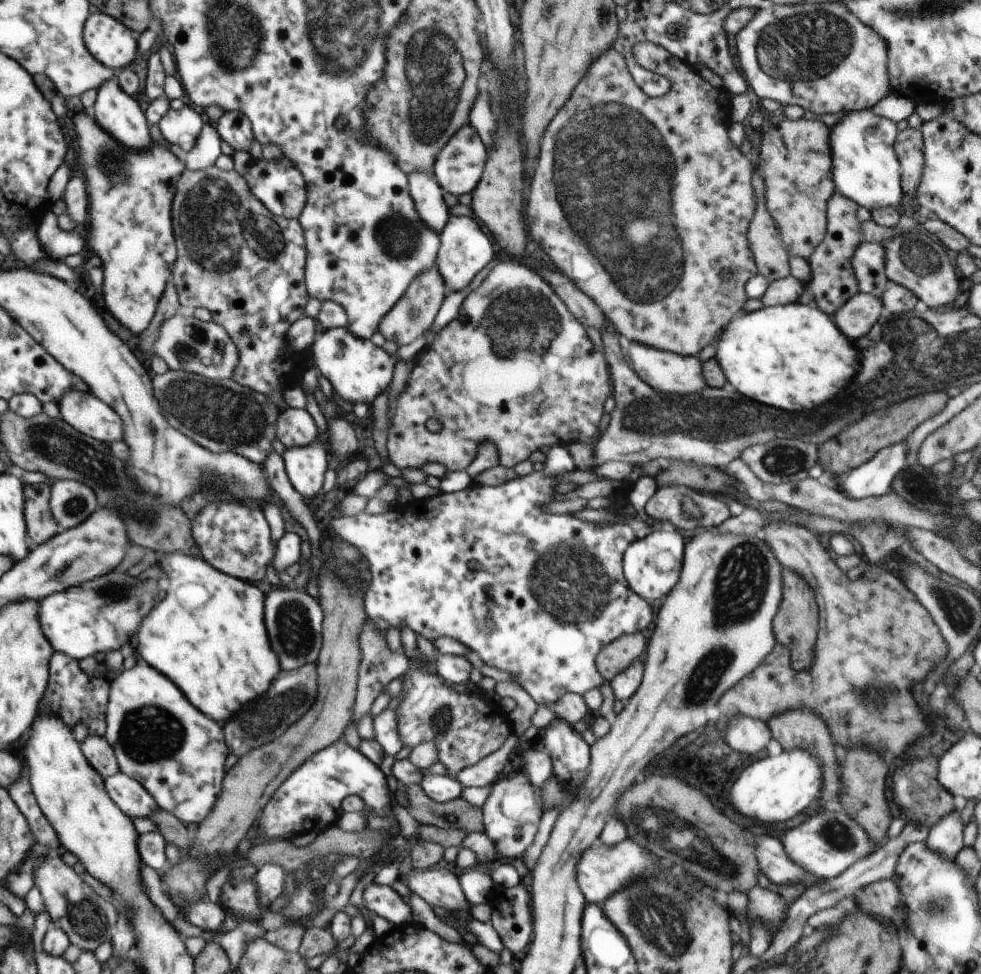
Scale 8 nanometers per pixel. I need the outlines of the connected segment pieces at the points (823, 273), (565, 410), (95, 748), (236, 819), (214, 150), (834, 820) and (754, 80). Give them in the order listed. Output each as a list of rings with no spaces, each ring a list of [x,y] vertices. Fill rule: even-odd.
[[[840,192],[832,195],[832,198],[828,200],[826,236],[807,260],[812,278],[806,287],[814,294],[814,305],[831,318],[838,308],[859,292],[854,270],[850,266],[856,248],[860,246],[860,242],[863,242],[861,222],[856,216],[856,210],[858,210],[858,204],[854,200],[842,196]]]
[[[507,257],[506,260],[500,262],[500,264],[496,264],[494,268],[492,268],[492,272],[484,278],[484,282],[478,286],[478,288],[469,290],[468,296],[462,301],[460,305],[460,310],[458,314],[458,318],[454,318],[448,326],[445,326],[434,336],[434,339],[431,341],[430,348],[427,349],[426,352],[422,354],[416,361],[414,365],[414,370],[412,370],[412,374],[410,374],[410,380],[408,380],[407,388],[404,389],[404,392],[400,394],[400,398],[396,400],[396,402],[392,405],[392,417],[391,417],[391,425],[389,428],[388,436],[387,436],[387,458],[389,461],[399,468],[400,470],[410,470],[412,469],[421,469],[430,462],[437,462],[438,464],[443,465],[448,471],[456,472],[459,470],[466,470],[470,463],[476,458],[476,454],[478,454],[478,446],[482,444],[482,442],[486,442],[486,440],[490,440],[490,442],[494,442],[496,444],[496,450],[498,450],[498,462],[500,465],[505,466],[506,468],[514,468],[519,462],[525,461],[528,459],[528,456],[533,452],[540,450],[542,446],[551,446],[555,447],[558,445],[570,445],[572,442],[574,443],[584,443],[590,438],[596,438],[596,432],[598,432],[598,425],[600,424],[600,420],[604,415],[604,402],[608,396],[612,395],[612,386],[611,386],[611,374],[609,371],[609,365],[607,364],[607,360],[605,354],[602,354],[596,346],[592,343],[592,340],[588,337],[586,333],[586,328],[583,324],[578,322],[578,319],[568,310],[568,307],[560,300],[560,297],[552,290],[552,286],[542,278],[542,276],[533,268],[528,267],[526,264],[520,263],[518,260],[512,260]],[[434,418],[438,420],[442,424],[442,428],[439,432],[430,432],[426,428],[426,422],[428,419]]]
[[[87,736],[82,742],[84,756],[103,778],[118,774],[119,763],[114,748],[105,737]]]
[[[339,538],[332,546],[331,557],[324,560],[322,572],[317,578],[318,600],[323,610],[323,642],[316,662],[316,702],[304,716],[283,732],[282,736],[250,750],[231,763],[215,807],[198,823],[192,848],[180,857],[178,864],[170,865],[170,870],[160,876],[163,890],[181,914],[184,914],[184,906],[188,902],[207,900],[206,882],[217,870],[218,854],[234,852],[234,848],[246,836],[250,826],[257,821],[258,812],[262,812],[262,808],[267,806],[272,795],[286,782],[288,776],[300,768],[310,756],[332,746],[342,738],[345,728],[352,721],[362,658],[358,636],[367,619],[364,582],[359,577],[362,552],[354,544]],[[338,574],[346,574],[346,578],[340,580]],[[211,859],[215,860],[215,866],[208,868],[208,860]]]
[[[210,123],[200,132],[199,138],[196,139],[194,148],[191,148],[184,154],[186,165],[189,171],[203,171],[210,166],[214,166],[220,151],[220,135],[215,129],[214,124]]]
[[[834,807],[819,809],[815,816],[807,818],[800,826],[784,831],[781,842],[792,862],[822,879],[838,878],[852,864],[870,856],[877,849],[856,820],[844,810]]]
[[[798,4],[757,9],[754,18],[735,38],[738,62],[752,90],[760,100],[772,98],[779,102],[782,108],[788,104],[797,104],[814,114],[849,113],[872,108],[891,93],[888,46],[885,46],[884,38],[860,24],[860,20],[856,20],[856,16],[852,16],[844,6]]]

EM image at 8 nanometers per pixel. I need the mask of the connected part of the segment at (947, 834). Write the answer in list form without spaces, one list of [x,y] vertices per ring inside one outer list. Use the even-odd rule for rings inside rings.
[[[958,802],[956,810],[952,811],[948,816],[940,818],[936,826],[932,826],[929,830],[928,838],[924,844],[932,850],[942,854],[944,858],[955,861],[956,855],[963,847],[963,830],[962,818],[960,818],[960,805]]]

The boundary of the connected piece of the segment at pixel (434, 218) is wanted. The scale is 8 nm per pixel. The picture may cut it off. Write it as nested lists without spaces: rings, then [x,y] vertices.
[[[416,170],[416,172],[408,174],[407,179],[409,193],[420,220],[424,220],[430,230],[440,234],[451,215],[444,198],[442,198],[443,188],[438,184],[435,177],[428,172]]]

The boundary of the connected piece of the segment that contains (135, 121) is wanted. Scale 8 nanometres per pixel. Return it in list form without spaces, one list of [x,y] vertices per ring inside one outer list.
[[[116,77],[106,80],[96,92],[92,114],[96,122],[117,142],[136,152],[150,148],[150,132],[144,113],[138,101],[120,88]]]

